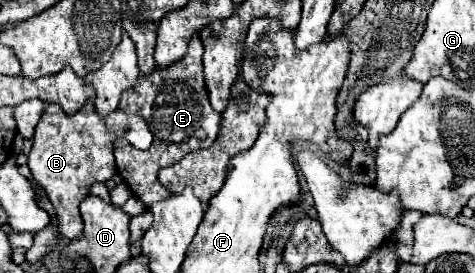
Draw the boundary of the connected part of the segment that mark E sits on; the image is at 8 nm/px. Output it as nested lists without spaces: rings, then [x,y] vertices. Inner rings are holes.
[[[195,36],[189,44],[187,54],[183,60],[173,64],[173,68],[167,70],[155,70],[149,76],[141,76],[137,82],[137,88],[131,88],[121,98],[121,110],[123,112],[135,112],[139,114],[153,132],[153,146],[145,152],[139,150],[115,150],[115,162],[117,172],[127,182],[131,192],[145,204],[151,206],[155,202],[167,200],[171,192],[163,188],[157,180],[157,172],[161,168],[173,166],[179,162],[185,154],[209,148],[219,132],[221,114],[213,112],[209,104],[209,96],[205,92],[205,80],[203,80],[203,44],[199,36]]]

